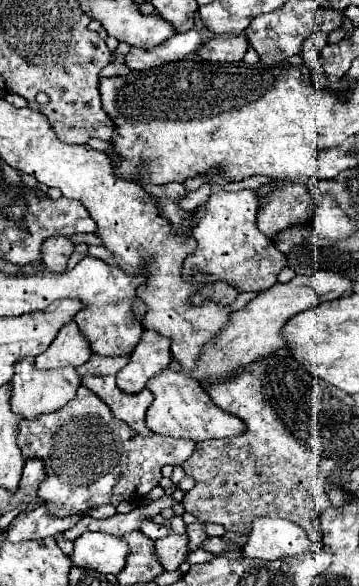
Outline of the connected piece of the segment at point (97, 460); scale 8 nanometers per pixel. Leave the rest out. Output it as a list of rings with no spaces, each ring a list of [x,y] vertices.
[[[81,386],[71,402],[51,414],[41,414],[35,420],[21,420],[19,438],[17,438],[25,458],[39,456],[45,462],[47,482],[39,486],[39,496],[49,504],[51,514],[87,514],[91,506],[97,504],[113,504],[127,500],[137,500],[139,496],[145,498],[161,480],[161,468],[165,464],[181,466],[195,450],[195,442],[189,438],[171,438],[163,434],[139,436],[129,424],[117,420],[109,406],[97,398],[89,388]]]

